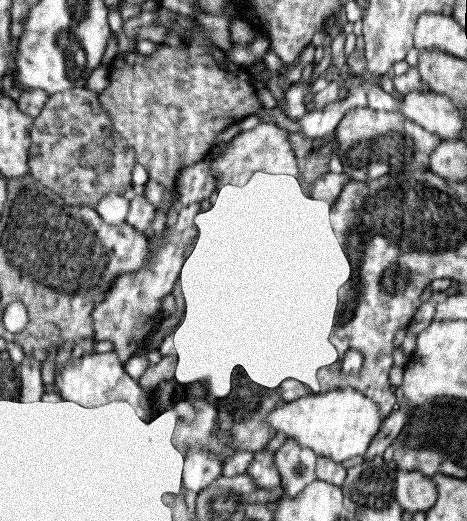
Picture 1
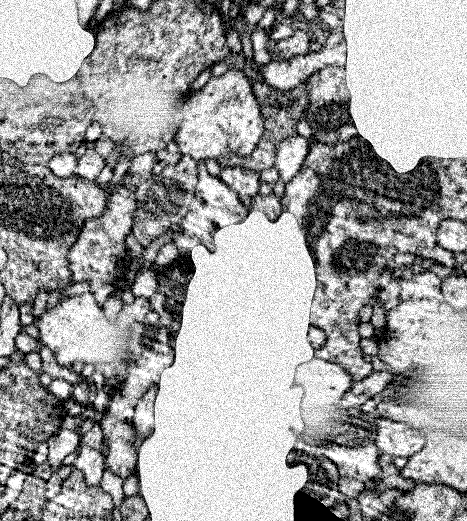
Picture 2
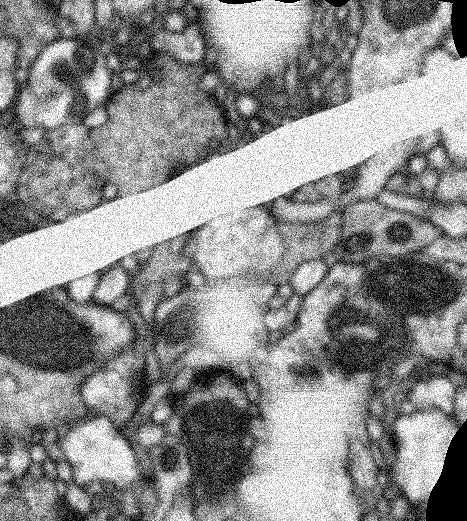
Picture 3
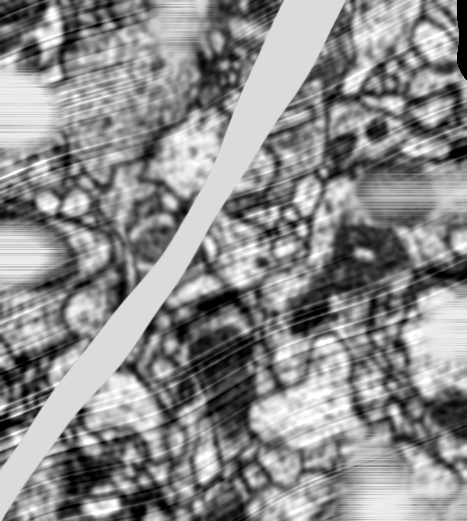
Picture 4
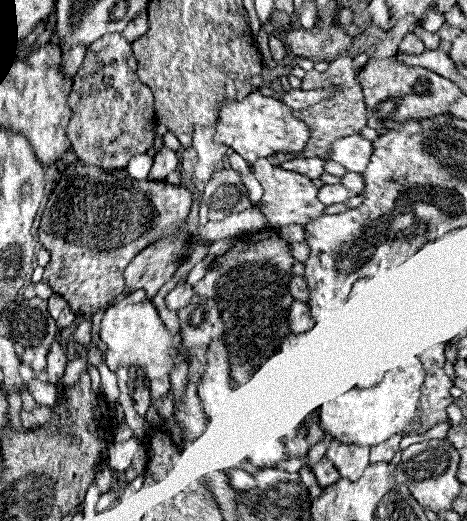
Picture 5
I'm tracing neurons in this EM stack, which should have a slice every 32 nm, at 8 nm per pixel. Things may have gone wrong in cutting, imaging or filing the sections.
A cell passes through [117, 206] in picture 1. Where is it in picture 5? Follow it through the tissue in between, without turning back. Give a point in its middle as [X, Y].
[139, 168]

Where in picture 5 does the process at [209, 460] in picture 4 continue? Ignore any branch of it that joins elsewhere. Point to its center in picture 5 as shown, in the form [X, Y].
[218, 395]

